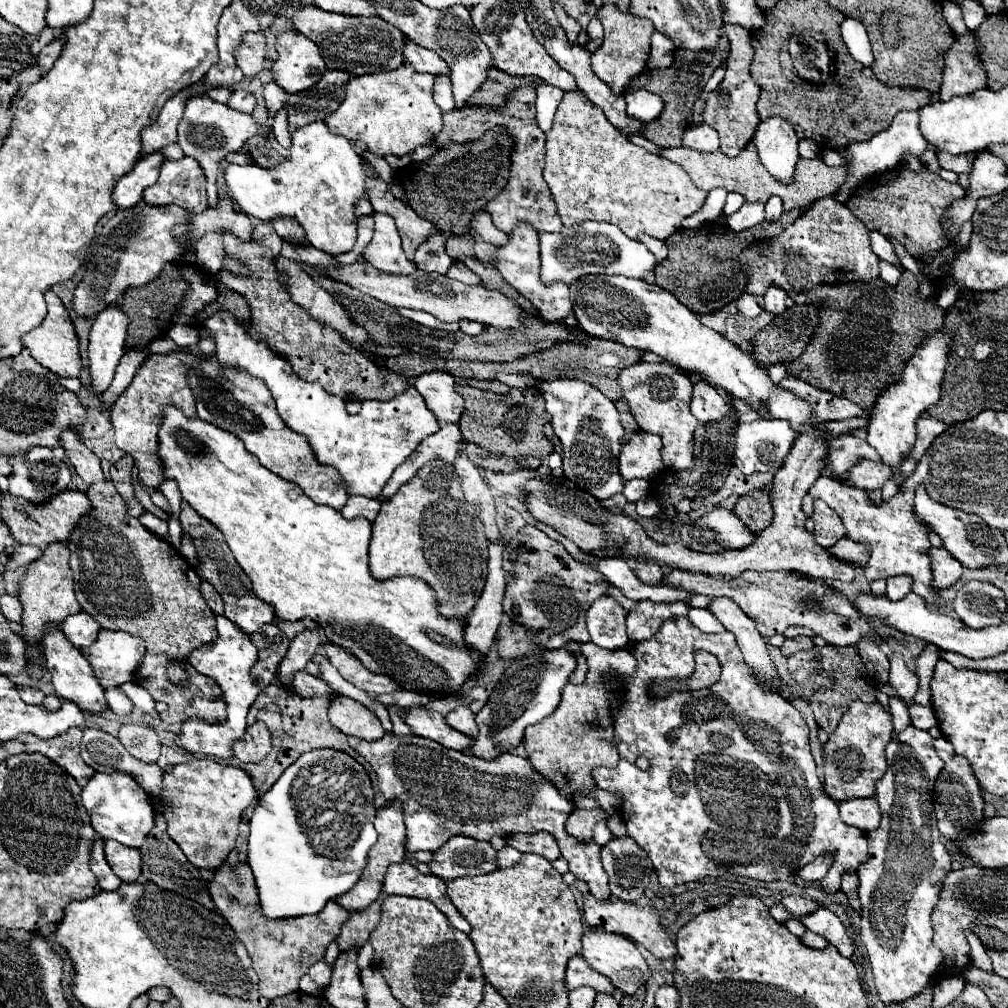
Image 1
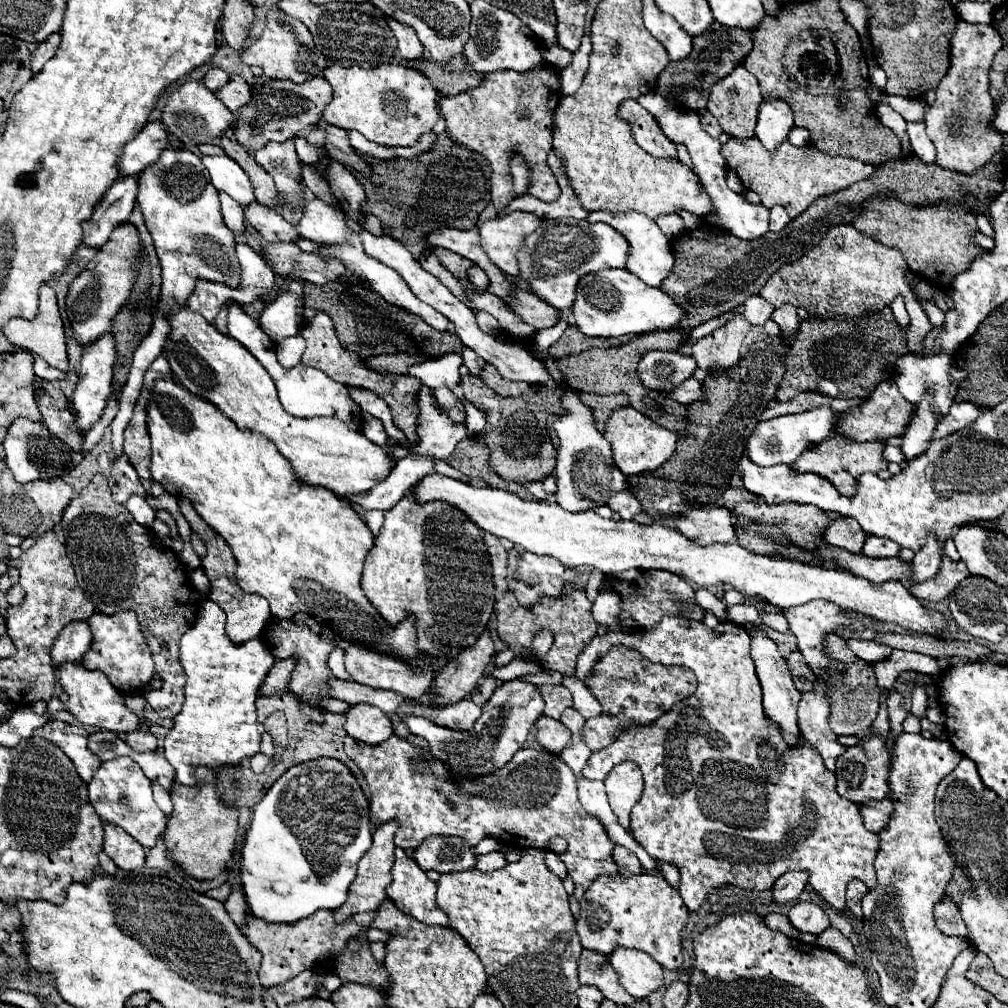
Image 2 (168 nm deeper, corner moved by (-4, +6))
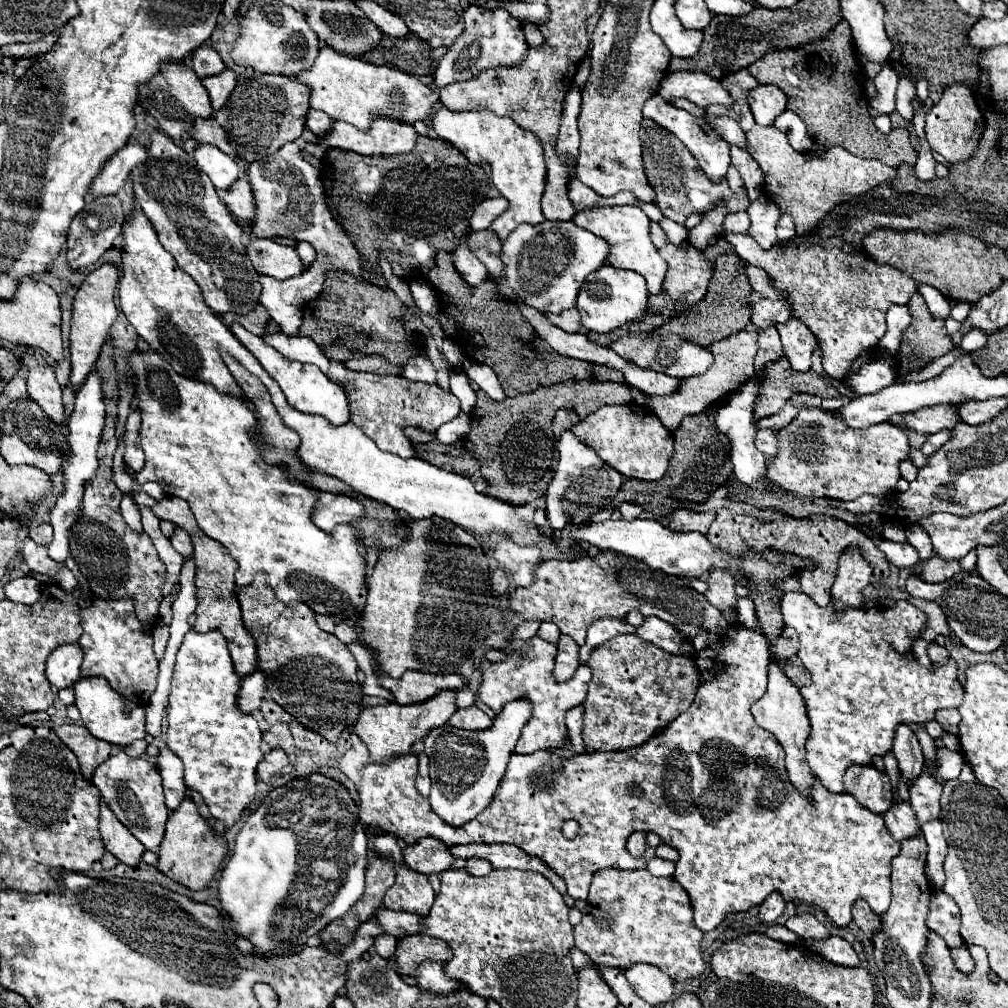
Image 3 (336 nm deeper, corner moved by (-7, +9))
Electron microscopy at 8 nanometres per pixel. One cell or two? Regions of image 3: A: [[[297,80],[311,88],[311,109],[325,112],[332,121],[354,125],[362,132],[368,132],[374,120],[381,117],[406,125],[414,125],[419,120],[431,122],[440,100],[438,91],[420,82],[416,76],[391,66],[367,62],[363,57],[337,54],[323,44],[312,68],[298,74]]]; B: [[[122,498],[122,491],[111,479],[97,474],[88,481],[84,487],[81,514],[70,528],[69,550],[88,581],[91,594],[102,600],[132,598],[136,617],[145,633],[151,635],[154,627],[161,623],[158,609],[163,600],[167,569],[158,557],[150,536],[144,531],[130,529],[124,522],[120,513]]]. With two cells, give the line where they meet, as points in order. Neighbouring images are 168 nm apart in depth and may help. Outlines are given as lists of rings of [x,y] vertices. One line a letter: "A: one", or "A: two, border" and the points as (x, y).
A: one
B: one

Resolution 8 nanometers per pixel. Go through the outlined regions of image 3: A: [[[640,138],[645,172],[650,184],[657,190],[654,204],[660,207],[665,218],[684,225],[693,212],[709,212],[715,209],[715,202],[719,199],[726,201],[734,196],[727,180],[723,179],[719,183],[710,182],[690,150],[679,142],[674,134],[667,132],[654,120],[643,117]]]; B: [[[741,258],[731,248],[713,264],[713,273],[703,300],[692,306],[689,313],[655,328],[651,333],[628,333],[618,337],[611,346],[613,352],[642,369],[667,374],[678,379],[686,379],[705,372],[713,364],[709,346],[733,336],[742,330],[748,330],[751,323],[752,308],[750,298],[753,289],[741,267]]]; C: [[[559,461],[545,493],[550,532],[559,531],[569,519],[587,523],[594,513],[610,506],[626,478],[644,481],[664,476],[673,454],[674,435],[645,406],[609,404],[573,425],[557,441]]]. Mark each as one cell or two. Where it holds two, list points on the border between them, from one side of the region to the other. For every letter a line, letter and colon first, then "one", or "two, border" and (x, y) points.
A: one
B: two, border (651, 332), (657, 334), (675, 333), (687, 341), (708, 347)
C: two, border (571, 428), (596, 451), (599, 457), (612, 468), (619, 471), (625, 478)

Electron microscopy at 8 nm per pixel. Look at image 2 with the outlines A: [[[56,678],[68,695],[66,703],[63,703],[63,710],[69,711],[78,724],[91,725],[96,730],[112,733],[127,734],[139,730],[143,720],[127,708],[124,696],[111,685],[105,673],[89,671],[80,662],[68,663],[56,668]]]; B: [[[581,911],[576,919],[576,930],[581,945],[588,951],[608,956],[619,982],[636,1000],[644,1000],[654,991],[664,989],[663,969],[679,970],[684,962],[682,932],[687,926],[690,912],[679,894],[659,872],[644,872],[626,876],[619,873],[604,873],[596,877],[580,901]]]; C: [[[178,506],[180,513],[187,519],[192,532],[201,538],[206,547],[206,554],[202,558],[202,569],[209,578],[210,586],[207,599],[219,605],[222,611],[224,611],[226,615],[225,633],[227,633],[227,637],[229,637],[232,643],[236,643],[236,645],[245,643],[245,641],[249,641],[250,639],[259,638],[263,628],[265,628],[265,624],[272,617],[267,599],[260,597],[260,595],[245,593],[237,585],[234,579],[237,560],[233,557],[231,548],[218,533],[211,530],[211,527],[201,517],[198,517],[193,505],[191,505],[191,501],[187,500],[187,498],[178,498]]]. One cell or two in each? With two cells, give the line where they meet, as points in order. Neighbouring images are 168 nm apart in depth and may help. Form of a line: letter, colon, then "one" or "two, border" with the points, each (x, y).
A: one
B: two, border (608, 956), (617, 947), (634, 948), (646, 952), (664, 967)
C: one

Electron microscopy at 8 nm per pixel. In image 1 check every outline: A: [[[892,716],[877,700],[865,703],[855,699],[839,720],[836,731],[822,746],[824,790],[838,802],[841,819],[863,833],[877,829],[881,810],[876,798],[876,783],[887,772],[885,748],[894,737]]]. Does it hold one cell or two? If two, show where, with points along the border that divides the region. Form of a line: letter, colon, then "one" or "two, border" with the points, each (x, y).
A: two, border (875, 796), (852, 797), (838, 802)

